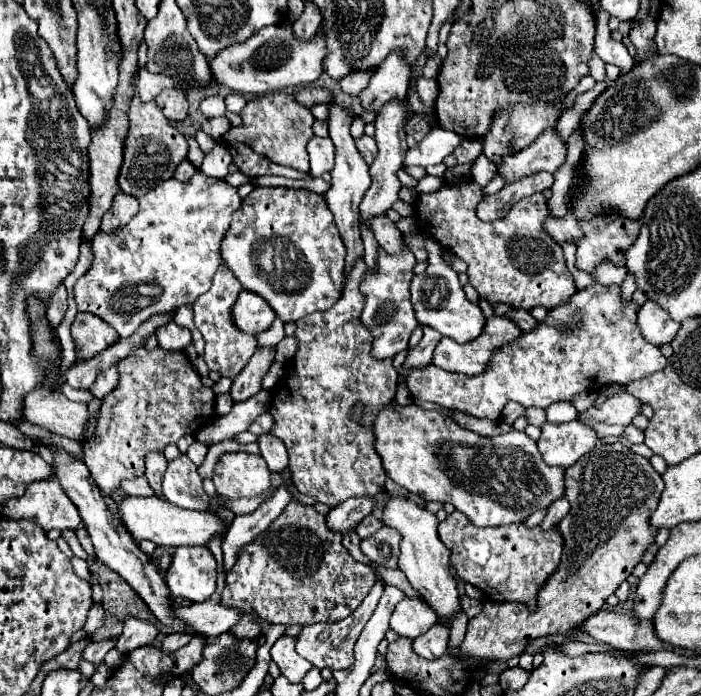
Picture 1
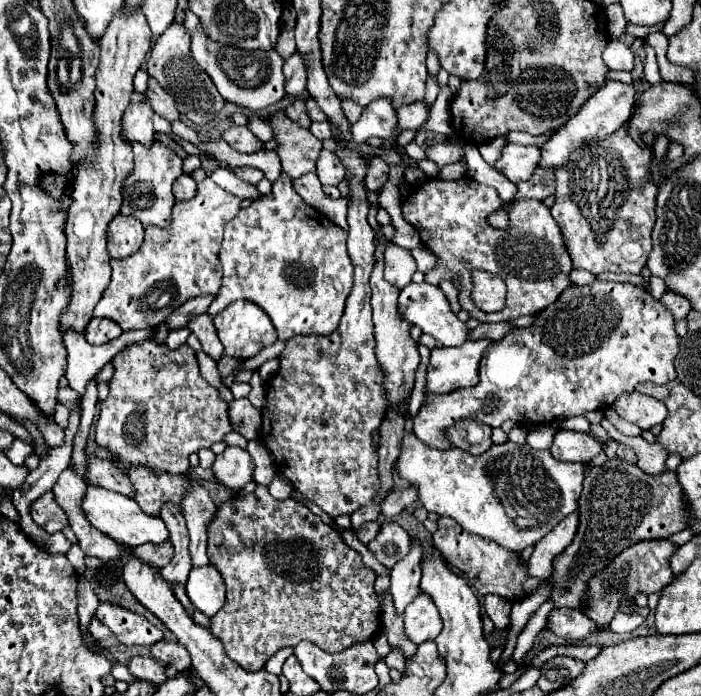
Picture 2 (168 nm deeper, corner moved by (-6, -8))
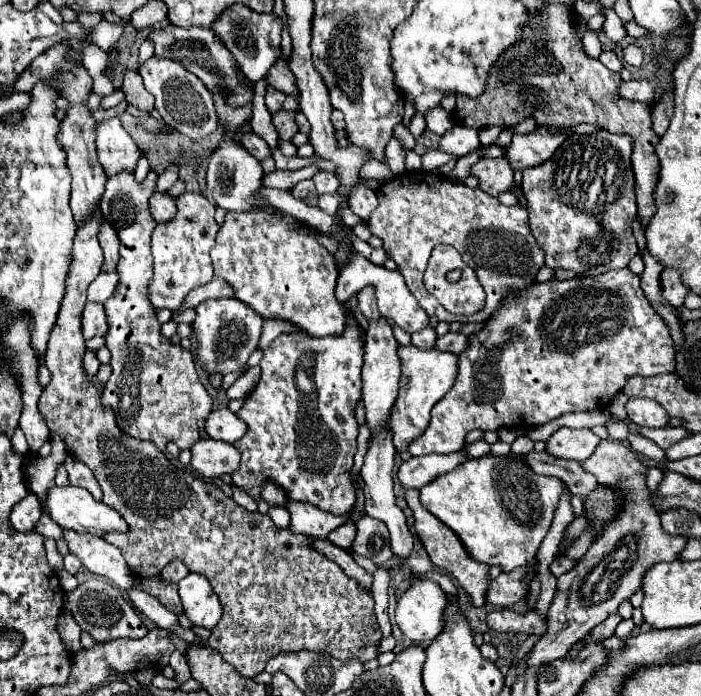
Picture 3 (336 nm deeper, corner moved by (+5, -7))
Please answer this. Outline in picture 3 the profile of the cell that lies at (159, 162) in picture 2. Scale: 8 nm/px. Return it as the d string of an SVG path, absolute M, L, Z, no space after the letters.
M121 171L109 177L101 197L103 219L117 229L121 239L121 259L117 265L121 283L113 299L105 303L109 319L105 347L111 351L111 377L103 387L101 401L103 407L113 409L117 427L125 435L137 441L151 441L159 451L165 451L167 443L191 449L201 439L197 421L207 419L213 399L199 381L191 351L161 339L161 325L145 295L151 279L151 235L157 227L149 211L149 199L155 193L157 179L155 171L149 171L143 181L135 179L135 171Z

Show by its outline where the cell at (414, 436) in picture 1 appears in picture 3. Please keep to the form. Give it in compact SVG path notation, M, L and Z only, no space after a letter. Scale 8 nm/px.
M487 453L479 459L469 459L457 465L451 473L439 475L437 479L421 487L419 493L421 493L419 497L421 505L459 535L459 539L463 541L463 545L467 547L473 559L487 563L487 565L501 565L503 571L511 571L521 565L535 563L535 553L551 527L553 513L559 505L559 499L561 495L569 493L569 487L565 485L565 481L557 477L535 473L521 455Z

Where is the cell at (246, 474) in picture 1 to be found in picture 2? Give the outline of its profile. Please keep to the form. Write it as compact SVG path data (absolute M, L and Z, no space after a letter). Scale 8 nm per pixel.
M228 446L222 454L216 456L212 470L226 488L236 492L244 488L248 482L252 482L254 460L248 454L248 450L238 446Z

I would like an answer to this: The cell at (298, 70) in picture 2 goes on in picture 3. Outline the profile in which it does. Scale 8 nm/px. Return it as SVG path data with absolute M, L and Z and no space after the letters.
M267 87L267 95L265 95L265 103L267 103L267 109L269 109L269 113L275 113L275 111L279 111L281 109L281 103L285 101L285 93L283 91L279 91L279 89L275 89L275 87Z

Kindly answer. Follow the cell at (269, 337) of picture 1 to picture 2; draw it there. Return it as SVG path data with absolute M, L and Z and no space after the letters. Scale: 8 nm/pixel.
M258 372L252 376L250 386L252 386L252 390L250 390L250 394L248 394L248 400L252 400L252 406L260 410L260 408L264 406L264 392L266 392L266 386L264 386L264 382L260 380L260 374L258 374Z

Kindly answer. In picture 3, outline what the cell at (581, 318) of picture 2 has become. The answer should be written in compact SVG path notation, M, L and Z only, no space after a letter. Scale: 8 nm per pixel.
M629 269L607 271L605 275L597 275L597 277L577 277L577 279L571 279L571 281L551 279L547 283L533 283L533 287L529 287L529 291L525 291L525 295L509 297L499 307L499 311L487 321L487 327L483 331L473 333L469 337L469 347L461 353L461 357L467 357L467 359L459 359L457 383L451 387L449 395L445 395L445 399L441 399L441 403L435 403L435 407L431 411L431 421L429 421L429 427L425 429L425 433L409 443L407 449L409 449L411 455L461 451L465 435L469 431L473 431L473 429L483 429L483 431L493 429L493 431L497 431L501 427L517 429L521 425L521 429L529 431L533 427L549 423L551 419L555 419L555 417L559 417L563 413L569 413L569 411L607 411L611 399L623 389L623 385L625 385L625 381L629 377L633 377L633 375L655 377L655 375L663 375L663 373L675 371L675 349L673 349L671 329L661 319L661 315L657 315L657 311L651 307L651 303L645 299L645 295L643 295L643 291L639 287L639 277L635 273L631 273Z

